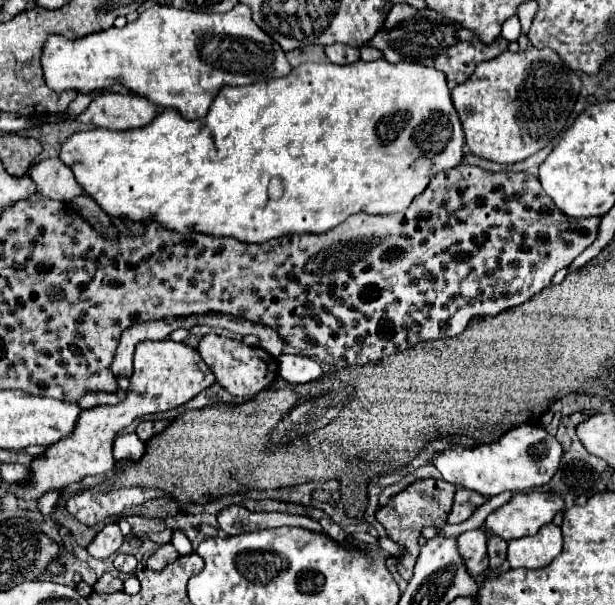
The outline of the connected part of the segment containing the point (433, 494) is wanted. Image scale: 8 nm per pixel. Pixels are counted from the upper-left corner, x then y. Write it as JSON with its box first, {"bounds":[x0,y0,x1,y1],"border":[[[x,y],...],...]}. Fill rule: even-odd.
{"bounds":[375,479,455,581],"border":[[[417,479],[409,487],[405,487],[401,493],[393,495],[387,505],[381,505],[377,509],[375,519],[379,519],[379,523],[385,527],[387,535],[405,549],[403,555],[395,557],[397,559],[395,567],[405,581],[409,581],[413,577],[413,565],[419,557],[419,543],[417,543],[419,531],[427,525],[433,525],[435,529],[445,525],[447,515],[453,505],[453,497],[455,497],[455,485],[451,485],[443,479]]]}

